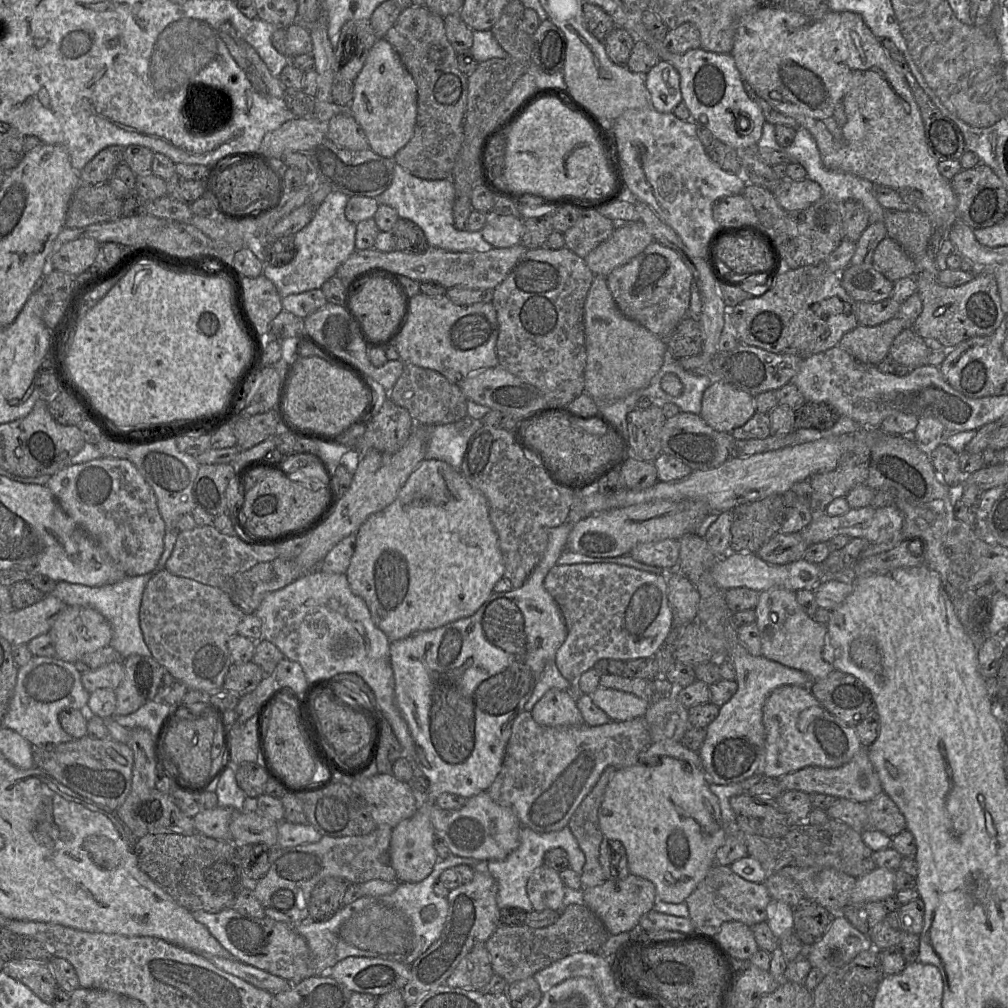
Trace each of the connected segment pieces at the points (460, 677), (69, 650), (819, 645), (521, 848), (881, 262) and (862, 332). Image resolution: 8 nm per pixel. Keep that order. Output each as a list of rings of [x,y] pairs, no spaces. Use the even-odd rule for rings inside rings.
[[[566,522],[549,530],[545,553],[522,587],[513,589],[509,592],[493,592],[477,612],[469,617],[461,618],[436,629],[418,632],[404,639],[391,641],[390,643],[390,661],[395,680],[396,705],[408,725],[415,744],[413,761],[411,761],[412,768],[414,771],[414,767],[417,767],[429,781],[426,794],[418,795],[419,806],[415,814],[400,821],[392,830],[389,855],[391,865],[396,872],[398,882],[420,882],[432,872],[435,864],[439,860],[434,847],[435,829],[430,819],[430,812],[432,806],[436,804],[437,797],[443,792],[449,792],[469,798],[482,791],[486,791],[491,786],[500,772],[514,719],[524,710],[524,706],[531,697],[535,686],[543,673],[545,665],[549,661],[554,661],[557,650],[566,639],[567,630],[563,616],[557,603],[545,589],[544,579],[549,570],[557,565],[559,557],[564,550],[567,549],[567,540],[573,525],[574,524]]]
[[[67,605],[47,634],[54,643],[54,657],[75,663],[83,655],[109,646],[112,628],[95,609]]]
[[[772,587],[759,593],[758,602],[753,609],[756,614],[755,623],[761,637],[761,656],[778,662],[784,666],[800,670],[812,681],[825,678],[836,670],[833,663],[821,657],[827,627],[814,621],[800,606],[796,599],[796,591],[780,587]]]
[[[521,824],[519,846],[503,860],[488,861],[488,870],[496,880],[498,886],[496,901],[500,909],[517,907],[527,913],[534,910],[527,895],[527,881],[533,871],[544,864],[545,853],[556,847],[560,847],[566,851],[570,868],[580,874],[585,863],[585,856],[568,826],[558,831],[536,832]]]
[[[885,237],[876,247],[873,267],[893,283],[905,277],[913,277],[915,264],[905,250],[891,238]]]
[[[899,316],[877,326],[859,324],[841,338],[838,346],[862,363],[877,365],[889,356],[894,339],[906,328],[910,328],[910,321]]]

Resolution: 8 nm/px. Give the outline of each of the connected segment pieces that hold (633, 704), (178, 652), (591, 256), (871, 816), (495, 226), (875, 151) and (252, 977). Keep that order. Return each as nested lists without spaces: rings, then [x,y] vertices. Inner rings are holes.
[[[601,686],[589,695],[593,703],[612,721],[625,721],[643,716],[650,704],[634,694]]]
[[[163,569],[148,581],[144,589],[139,622],[144,641],[150,649],[152,657],[175,680],[184,683],[188,690],[211,690],[223,687],[225,676],[233,663],[228,650],[228,640],[237,634],[238,625],[245,615],[222,589],[173,575]]]
[[[642,222],[626,223],[616,227],[612,236],[592,250],[584,260],[594,275],[607,277],[653,242],[653,236]]]
[[[882,791],[866,803],[869,828],[894,837],[906,828],[906,820],[893,800]]]
[[[487,214],[488,220],[481,230],[485,241],[493,248],[509,248],[520,244],[523,219],[514,216]]]
[[[758,7],[742,19],[730,54],[735,61],[735,65],[743,81],[750,85],[760,98],[765,100],[778,112],[795,119],[800,127],[809,131],[817,144],[821,161],[826,169],[850,173],[869,180],[875,185],[889,187],[898,191],[905,201],[912,205],[912,210],[906,211],[918,211],[924,214],[936,228],[949,230],[958,219],[957,200],[951,183],[940,174],[938,171],[939,161],[929,151],[919,107],[914,99],[907,79],[901,68],[888,56],[881,41],[874,36],[859,14],[849,11],[829,11],[820,19],[812,19],[799,12],[787,10],[786,8]]]
[[[206,952],[196,953],[208,959],[219,969],[235,975],[251,983],[257,988],[264,989],[272,995],[277,995],[278,993],[291,988],[291,982],[252,965],[240,962],[237,959],[226,959],[208,954]]]

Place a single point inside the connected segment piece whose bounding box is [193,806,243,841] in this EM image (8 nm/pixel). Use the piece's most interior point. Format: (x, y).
(214, 822)

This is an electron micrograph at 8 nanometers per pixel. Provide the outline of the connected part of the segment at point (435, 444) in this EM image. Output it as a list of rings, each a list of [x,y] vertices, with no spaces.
[[[467,415],[454,423],[430,427],[425,459],[442,460],[454,469],[460,470],[467,444],[482,425],[480,420]]]

